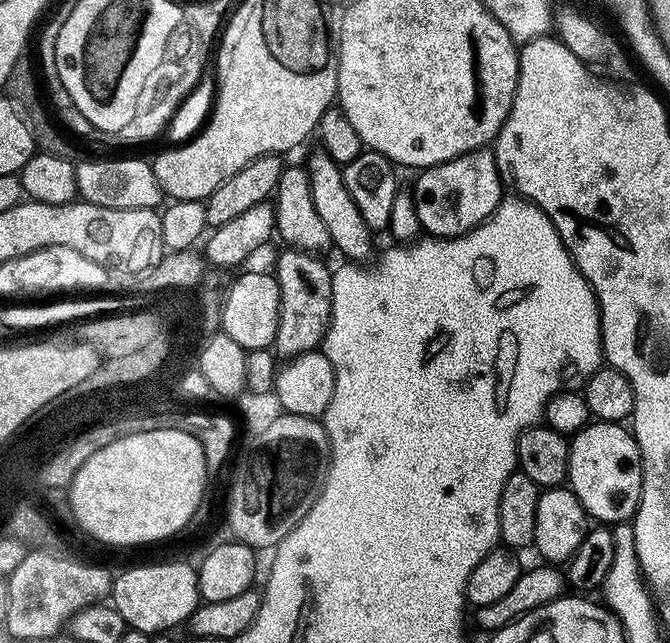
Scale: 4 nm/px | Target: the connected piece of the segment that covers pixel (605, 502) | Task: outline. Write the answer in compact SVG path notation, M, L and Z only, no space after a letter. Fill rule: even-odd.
M590 422L577 432L568 446L566 484L593 521L604 526L631 521L642 494L642 462L631 431L620 422Z

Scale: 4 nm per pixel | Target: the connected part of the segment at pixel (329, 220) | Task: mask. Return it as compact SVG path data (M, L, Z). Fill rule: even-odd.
M323 150L312 152L306 161L310 178L310 194L314 198L314 210L318 210L318 218L322 218L327 232L332 239L332 248L344 255L348 262L364 262L372 252L373 229L366 226L354 198L344 181L344 170L332 159L330 153Z

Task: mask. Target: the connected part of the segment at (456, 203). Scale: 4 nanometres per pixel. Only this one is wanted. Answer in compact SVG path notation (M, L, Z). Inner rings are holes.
M487 147L476 148L473 152L462 154L458 158L446 161L445 164L437 164L434 168L425 168L417 176L420 177L416 180L416 189L412 188L410 193L421 229L432 238L463 236L464 233L472 231L491 217L502 199L502 193L500 193L502 169L496 164L495 151Z

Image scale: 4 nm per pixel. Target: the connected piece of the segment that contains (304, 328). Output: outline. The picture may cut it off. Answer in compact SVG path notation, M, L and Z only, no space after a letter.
M284 250L280 257L276 260L276 268L274 267L274 275L278 282L278 290L280 291L280 309L278 310L278 330L276 331L276 343L274 345L274 352L277 357L280 358L291 358L294 356L301 356L303 352L314 352L317 351L324 343L324 336L328 333L328 324L332 321L332 274L333 269L327 268L323 264L319 255L305 252L303 250Z

